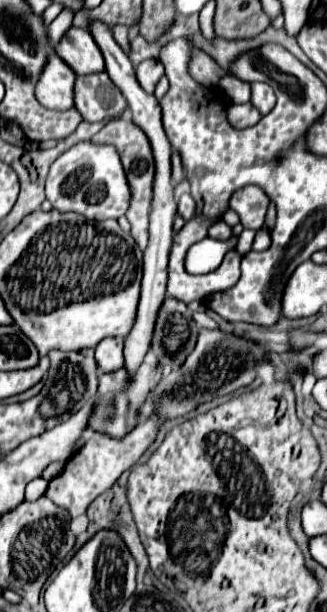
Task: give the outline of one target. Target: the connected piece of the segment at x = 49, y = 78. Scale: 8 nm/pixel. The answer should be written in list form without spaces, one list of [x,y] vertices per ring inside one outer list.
[[[51,55],[35,89],[39,103],[47,109],[59,109],[59,111],[75,107],[73,101],[75,79],[77,79],[75,71],[71,71],[71,67],[67,67],[67,63],[59,59],[59,55]]]

